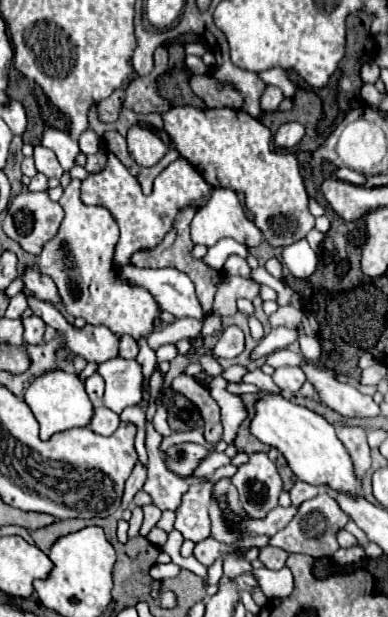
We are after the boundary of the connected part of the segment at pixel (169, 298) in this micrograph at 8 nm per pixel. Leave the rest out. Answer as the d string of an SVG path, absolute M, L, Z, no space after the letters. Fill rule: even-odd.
M123 265L117 271L117 279L135 287L143 287L155 299L155 303L173 313L175 317L203 319L201 305L195 297L191 279L177 269L139 269L135 265Z

